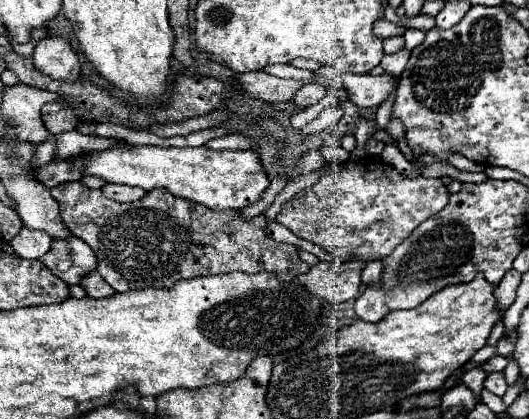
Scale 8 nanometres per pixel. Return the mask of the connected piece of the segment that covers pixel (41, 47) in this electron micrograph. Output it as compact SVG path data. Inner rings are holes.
M48 37L34 49L36 69L56 81L74 83L80 77L80 61L64 37Z

